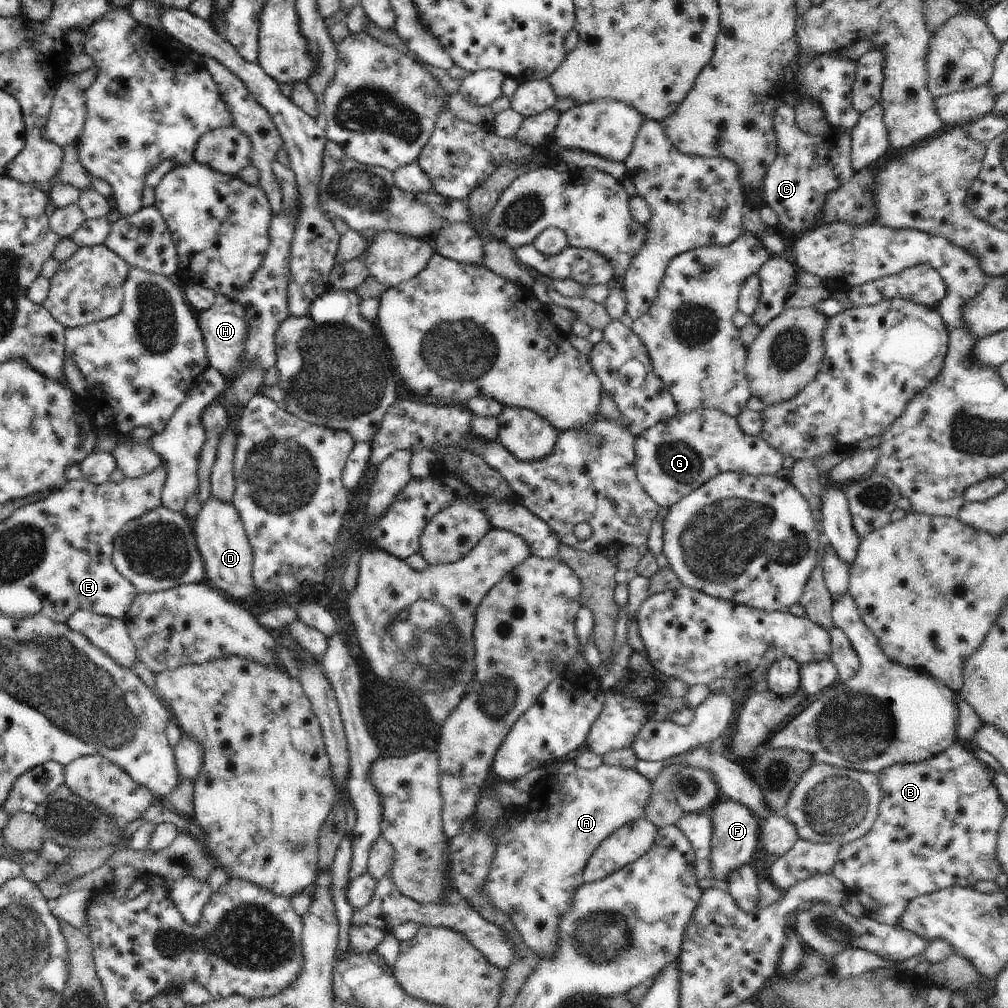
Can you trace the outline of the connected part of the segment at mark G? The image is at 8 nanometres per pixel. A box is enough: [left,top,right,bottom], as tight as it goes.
[634,409,782,509]

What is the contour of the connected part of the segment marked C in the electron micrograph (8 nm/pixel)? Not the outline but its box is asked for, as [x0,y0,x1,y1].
[762,102,854,234]

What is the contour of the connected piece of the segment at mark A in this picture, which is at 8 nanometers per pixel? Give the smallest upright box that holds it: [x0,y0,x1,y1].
[478,764,652,960]

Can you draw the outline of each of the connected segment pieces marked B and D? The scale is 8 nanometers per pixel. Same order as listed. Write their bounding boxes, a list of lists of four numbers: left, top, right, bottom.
[[833,740,1006,925],[191,496,256,600]]

